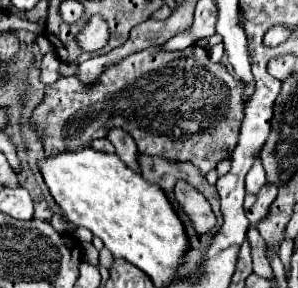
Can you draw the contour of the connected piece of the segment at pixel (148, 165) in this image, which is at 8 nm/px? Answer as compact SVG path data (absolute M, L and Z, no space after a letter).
M137 154L137 162L141 168L141 176L149 182L159 184L167 198L175 204L175 196L173 196L173 188L177 184L177 180L187 180L189 184L193 184L195 188L199 188L207 200L213 206L213 212L217 216L217 224L211 230L217 230L223 224L223 216L219 212L219 194L215 190L215 186L211 186L203 174L199 174L197 166L191 166L191 162L173 162L169 158L159 158L159 156L147 156L147 154Z

